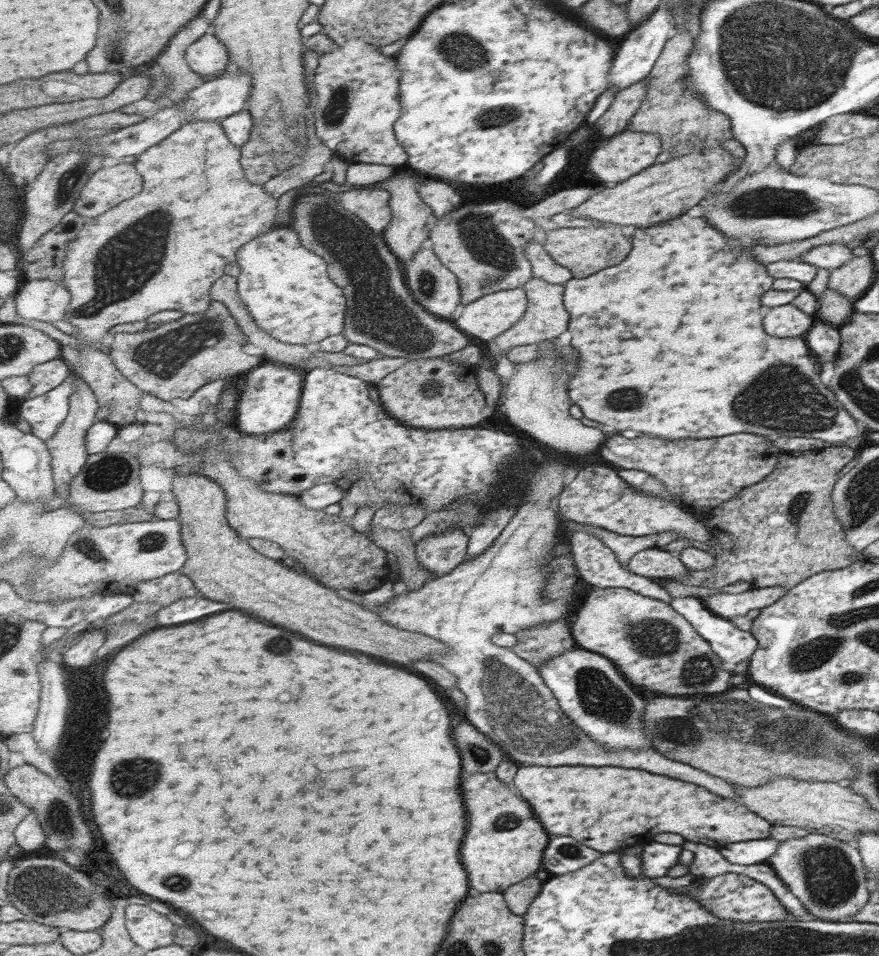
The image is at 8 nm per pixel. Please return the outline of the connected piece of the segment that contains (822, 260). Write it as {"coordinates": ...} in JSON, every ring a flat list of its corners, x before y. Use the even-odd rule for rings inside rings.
{"coordinates":[[837,242,814,246,797,256,796,260,812,264,817,269,827,269,830,271,831,269,841,267,852,256,851,249,847,245]]}

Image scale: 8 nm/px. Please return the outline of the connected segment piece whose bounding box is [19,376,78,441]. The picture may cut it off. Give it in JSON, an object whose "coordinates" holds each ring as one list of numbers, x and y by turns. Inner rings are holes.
{"coordinates":[[77,377,67,379,58,388,35,398,26,398,20,418,31,426,31,432,44,441,51,440,70,413,70,398,78,389]]}

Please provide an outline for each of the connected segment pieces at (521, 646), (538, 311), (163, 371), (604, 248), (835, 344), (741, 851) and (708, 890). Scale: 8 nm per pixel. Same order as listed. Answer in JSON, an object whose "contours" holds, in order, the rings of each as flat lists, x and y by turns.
{"contours":[[[566,620,527,627,514,635,516,643,512,649,536,668,575,646,571,640,570,623]],[[540,278,531,279,529,283,523,284,526,293,526,311,521,318,515,322,515,326,493,342,487,343,489,356,483,356,479,367,493,366,498,357,506,357,507,352,514,346,538,344,549,339,555,339,569,326,569,312,564,304,564,284,548,283]],[[213,302,211,308,199,314,181,315,170,323,160,324,152,330,144,329,134,333,117,333,111,344,110,355,118,370,133,384,165,401,172,398,186,399,193,396,199,388,209,382,227,377,241,378,253,368,257,368,266,359,243,352,249,337,241,330,238,320,232,315,226,304]],[[585,226,559,228,548,231,542,244,555,264,567,268,573,278,583,278,598,270,613,266,615,261,626,258,632,247,631,241,618,233,614,226]],[[815,318,809,330,803,335,807,344,810,345,811,352,819,358,820,363,835,361,840,345,838,329,839,327]],[[770,838,743,841,723,845,718,851,727,862,747,866,749,864,764,863,775,850,778,842]],[[734,872,718,874,713,878,703,877,701,884,695,884,695,888,688,885,685,885,685,888,684,886,674,887,674,892,686,894,693,900,698,900,698,903,702,904,707,912,723,920,767,923,793,918,793,916,789,916,786,908,776,899,767,885]]]}

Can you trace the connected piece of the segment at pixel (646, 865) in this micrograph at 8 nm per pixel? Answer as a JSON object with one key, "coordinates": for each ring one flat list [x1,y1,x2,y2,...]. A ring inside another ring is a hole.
{"coordinates":[[651,842,643,848,643,854,639,858,642,862,642,874,657,878,663,876,666,870,669,870,673,865,677,864,681,846,669,844,657,844]]}

